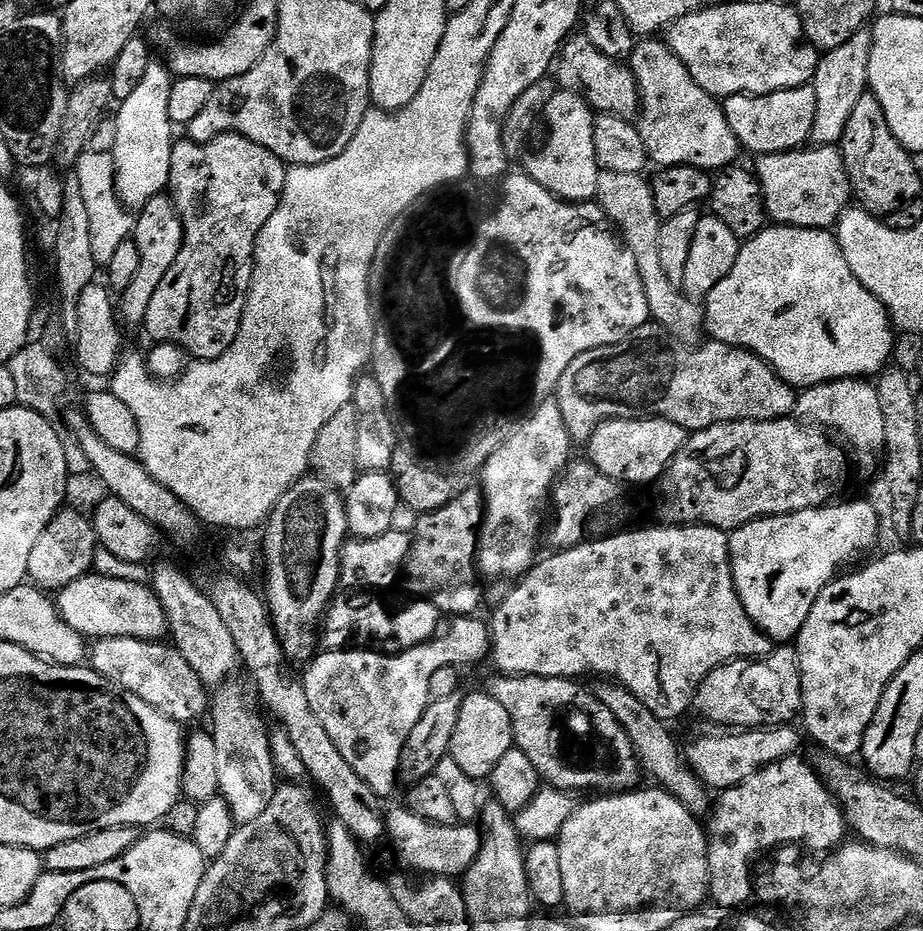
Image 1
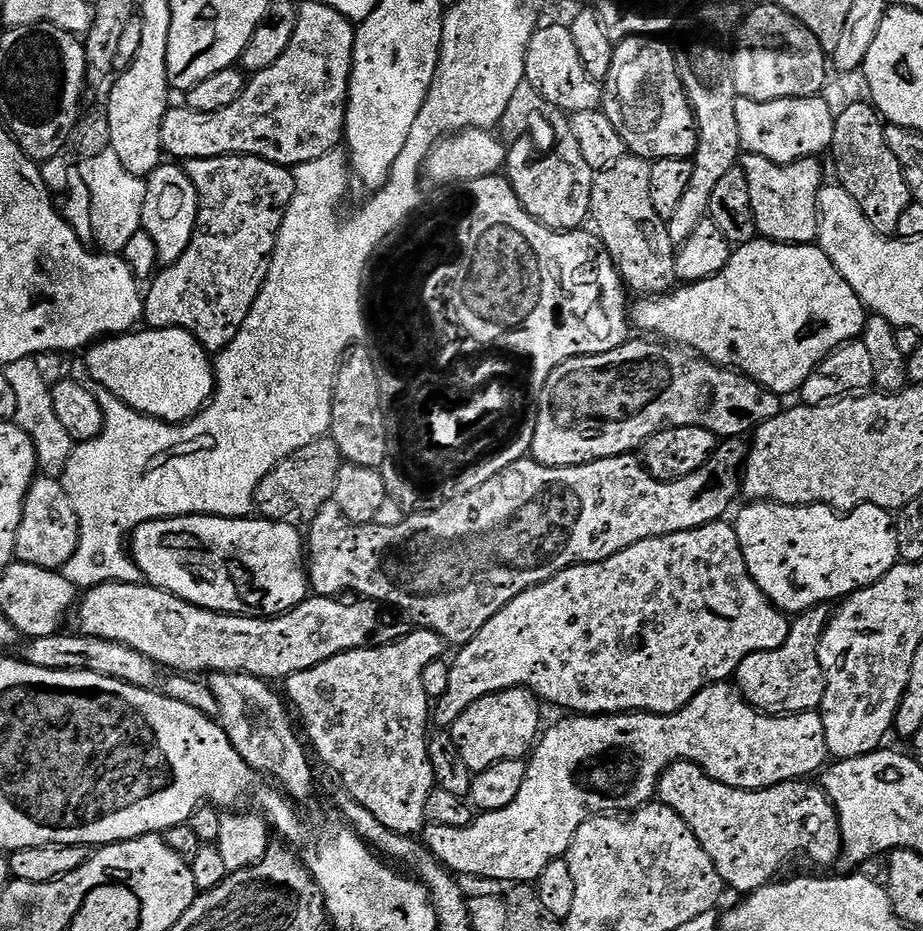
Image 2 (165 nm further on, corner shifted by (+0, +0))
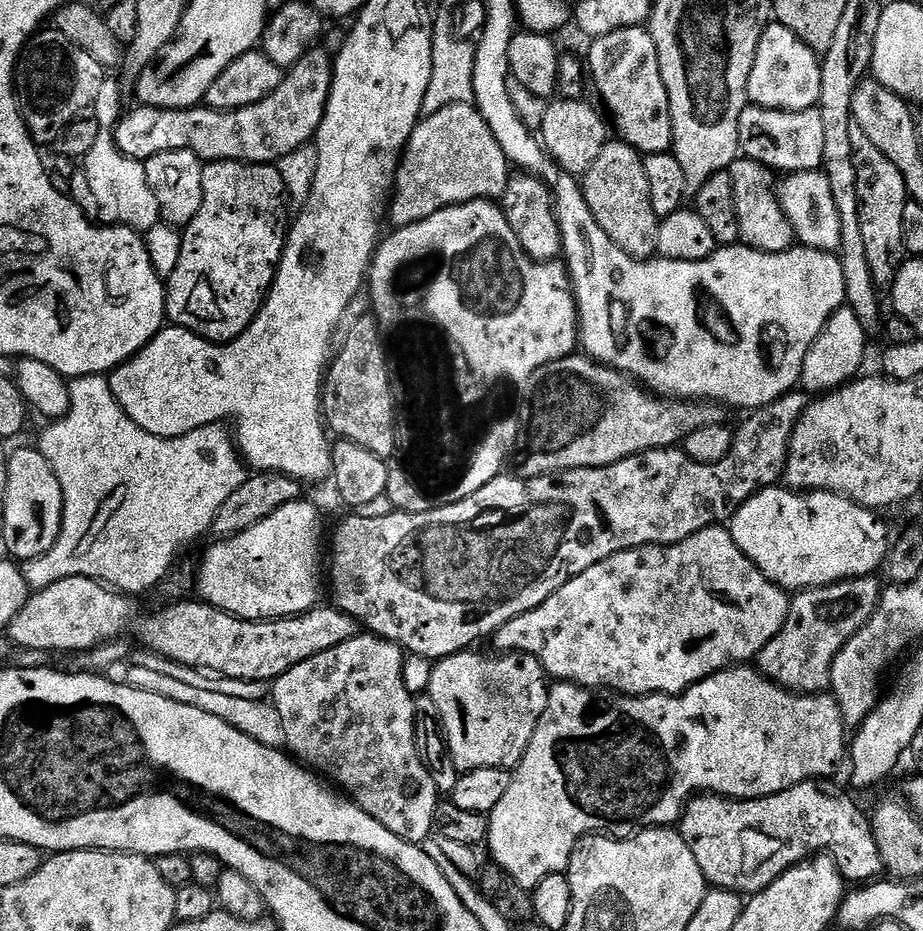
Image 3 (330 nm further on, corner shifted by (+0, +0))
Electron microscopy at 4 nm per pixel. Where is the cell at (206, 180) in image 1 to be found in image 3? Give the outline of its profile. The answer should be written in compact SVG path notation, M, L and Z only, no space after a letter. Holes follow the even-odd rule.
M214 160L205 163L204 173L202 174L202 206L198 210L198 214L183 229L182 259L178 262L178 270L174 270L174 274L167 277L166 280L166 295L168 297L167 319L175 327L185 328L187 332L192 332L203 340L210 340L214 344L227 346L232 341L237 340L252 325L256 315L260 313L268 293L272 291L272 283L276 281L276 270L281 258L284 256L284 246L290 227L288 208L290 209L288 191L282 182L282 174L279 167L272 164L249 164L242 160Z

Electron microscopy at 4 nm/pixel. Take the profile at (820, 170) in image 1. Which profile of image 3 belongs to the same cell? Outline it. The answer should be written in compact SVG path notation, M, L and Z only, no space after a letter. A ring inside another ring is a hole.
M737 158L727 171L734 182L734 210L738 210L741 241L759 252L784 252L793 247L797 243L796 231L782 210L777 189L768 185L768 179L774 176L772 169L747 158Z

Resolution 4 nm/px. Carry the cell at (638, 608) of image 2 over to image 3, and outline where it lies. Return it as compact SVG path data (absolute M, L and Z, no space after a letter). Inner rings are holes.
M713 526L698 530L698 534L677 544L647 544L641 548L631 548L590 566L590 570L578 574L573 580L566 582L566 586L550 594L550 598L546 598L542 606L526 614L518 614L518 618L501 626L491 637L490 643L500 654L525 652L538 658L544 671L556 682L577 684L580 688L593 690L611 690L621 696L679 696L707 676L722 672L725 668L755 661L756 655L783 630L789 603L789 593L770 582L770 578L766 578L766 574L762 574L762 570L758 570L758 566L754 566L754 562L750 562L750 558L746 558L742 550L738 550L738 542L734 542L731 531L724 526Z

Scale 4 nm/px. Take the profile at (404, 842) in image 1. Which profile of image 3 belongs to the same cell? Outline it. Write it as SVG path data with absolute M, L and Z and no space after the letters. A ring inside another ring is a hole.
M733 666L725 668L722 672L716 672L712 676L707 676L705 680L697 682L693 688L687 688L683 694L679 696L621 696L619 694L601 694L599 691L590 688L580 688L577 684L566 684L563 682L556 682L551 685L548 694L548 705L542 714L542 718L538 722L538 726L534 730L534 738L530 742L530 746L526 750L526 754L520 760L519 764L514 769L512 777L512 785L510 790L506 790L506 798L502 798L502 802L498 802L498 806L494 806L494 810L488 816L488 839L486 841L486 849L492 855L492 860L497 869L501 873L507 874L509 872L511 879L520 888L525 890L535 890L542 882L542 878L550 878L551 876L559 876L567 873L568 864L572 861L572 855L581 840L585 836L593 834L620 834L623 828L632 828L628 830L643 830L646 828L670 828L679 825L681 817L684 814L684 809L688 807L688 801L697 794L715 794L718 796L726 796L730 800L760 800L764 796L773 796L782 790L790 790L794 786L798 786L807 780L814 780L817 778L832 778L836 771L840 768L840 763L845 763L846 753L850 748L850 736L846 731L846 725L842 718L842 710L838 706L835 696L831 694L801 694L799 692L789 692L787 688L781 688L779 684L774 683L772 680L767 680L763 674L755 667L752 666Z

